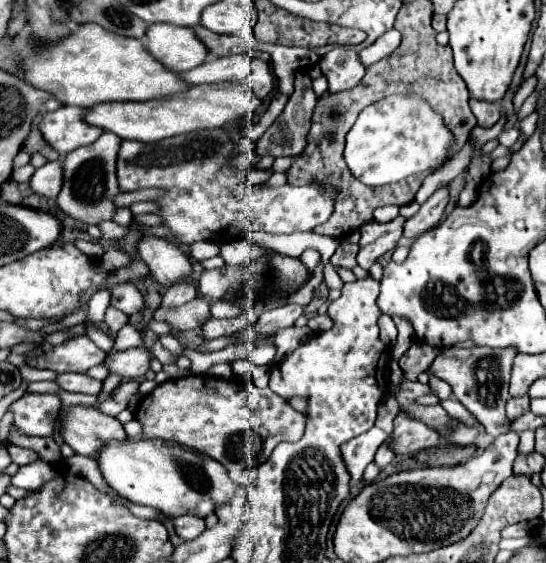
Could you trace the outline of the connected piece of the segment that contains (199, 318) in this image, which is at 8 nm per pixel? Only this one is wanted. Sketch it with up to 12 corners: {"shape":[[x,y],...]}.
{"shape":[[201,295],[173,309],[159,307],[153,319],[177,331],[197,329],[211,317]]}

